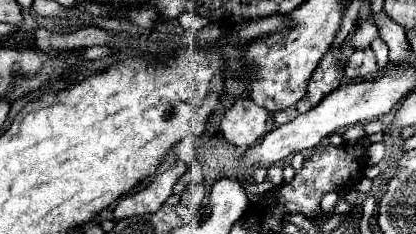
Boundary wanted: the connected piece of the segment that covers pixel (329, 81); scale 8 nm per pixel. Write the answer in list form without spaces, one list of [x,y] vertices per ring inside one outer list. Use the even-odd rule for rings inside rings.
[[[331,48],[323,60],[319,62],[317,70],[313,72],[313,78],[309,82],[309,88],[307,88],[307,94],[301,98],[301,102],[297,102],[293,108],[289,110],[283,110],[283,112],[277,112],[273,116],[273,122],[275,126],[283,126],[287,122],[293,120],[293,114],[303,114],[303,112],[309,112],[313,106],[317,106],[327,94],[331,94],[335,88],[341,86],[341,78],[343,78],[343,68],[339,66],[339,56],[341,56],[341,50],[335,50]]]

